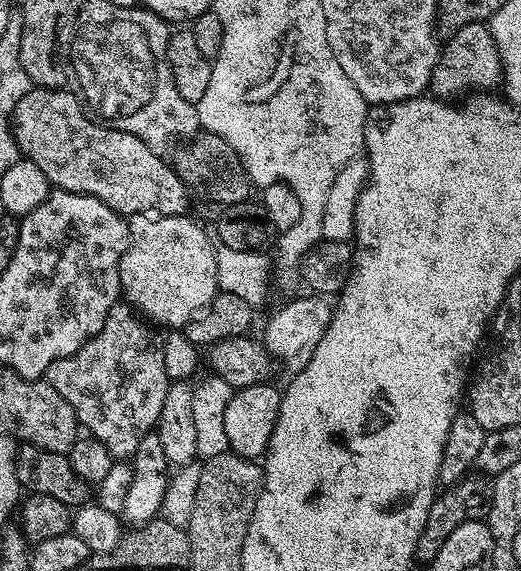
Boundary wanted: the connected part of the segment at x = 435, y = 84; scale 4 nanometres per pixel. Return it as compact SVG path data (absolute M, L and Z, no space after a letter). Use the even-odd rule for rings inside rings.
M476 21L452 30L449 42L440 46L437 62L429 80L428 92L439 101L456 102L474 91L493 91L502 84L499 47L491 35L488 24Z

